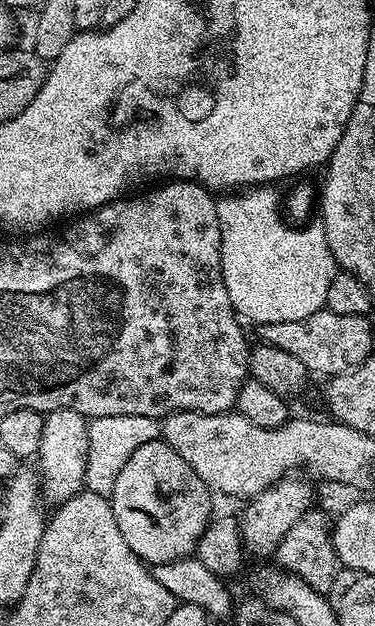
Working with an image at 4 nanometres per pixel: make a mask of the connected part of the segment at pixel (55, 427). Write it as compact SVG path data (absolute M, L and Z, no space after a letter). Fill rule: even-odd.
M58 408L43 418L41 442L37 453L37 475L41 496L48 505L58 506L84 491L87 479L85 470L89 462L89 420L77 410Z

